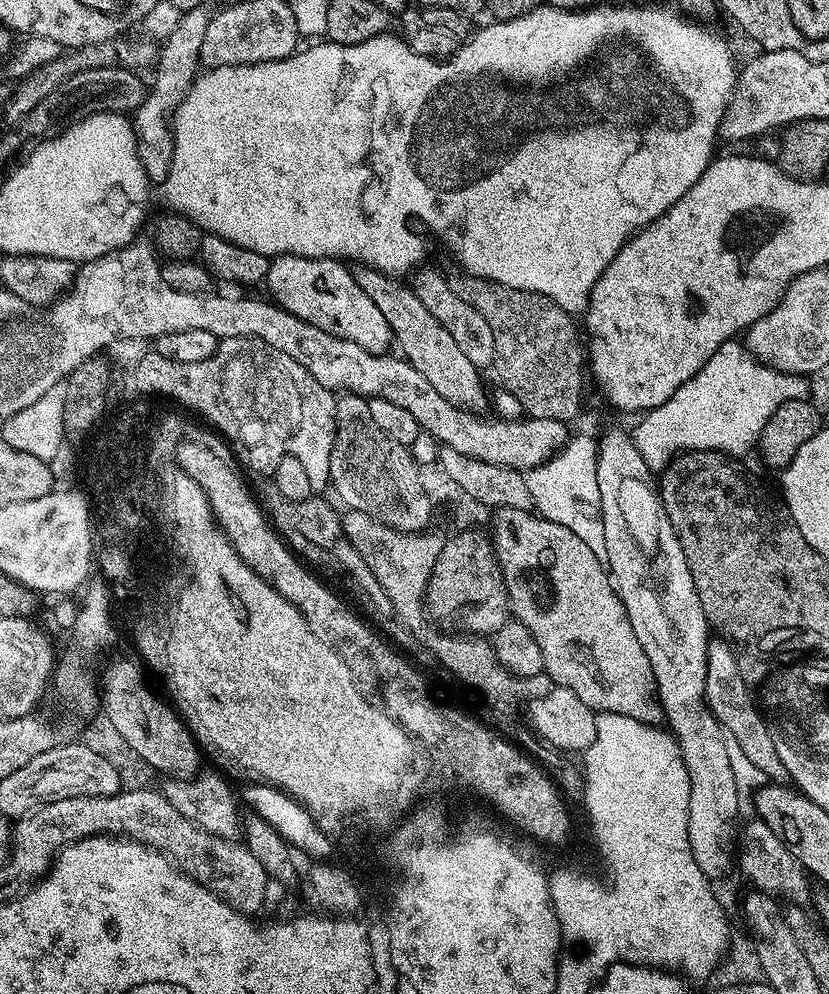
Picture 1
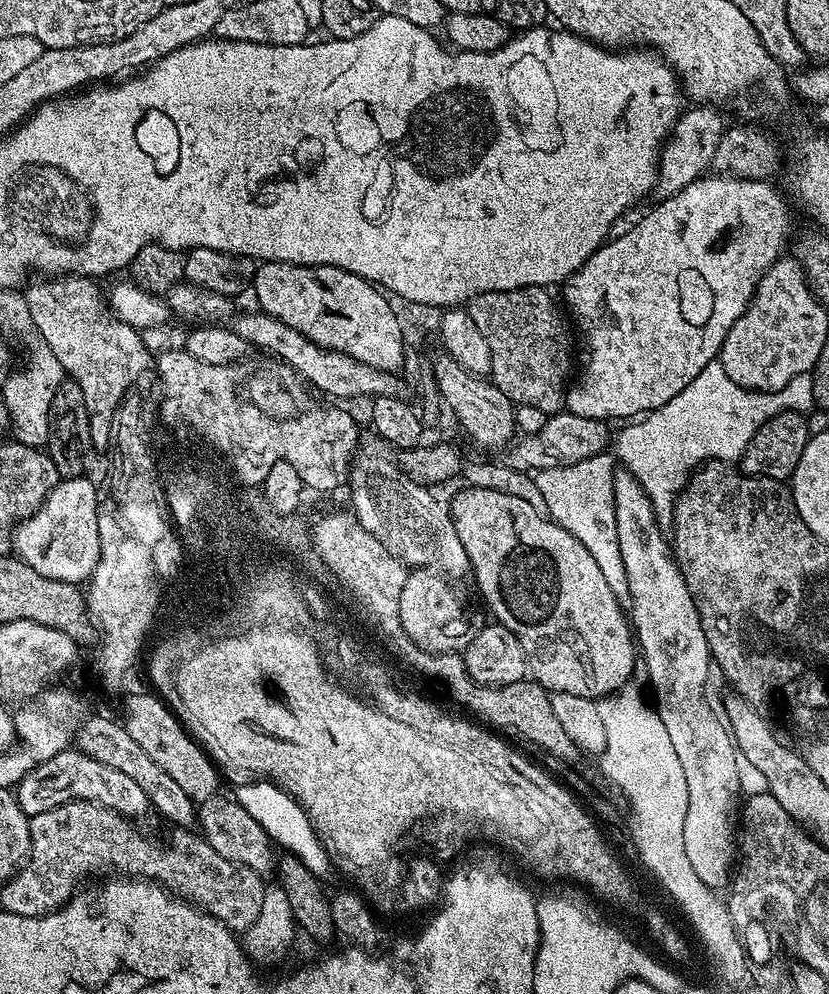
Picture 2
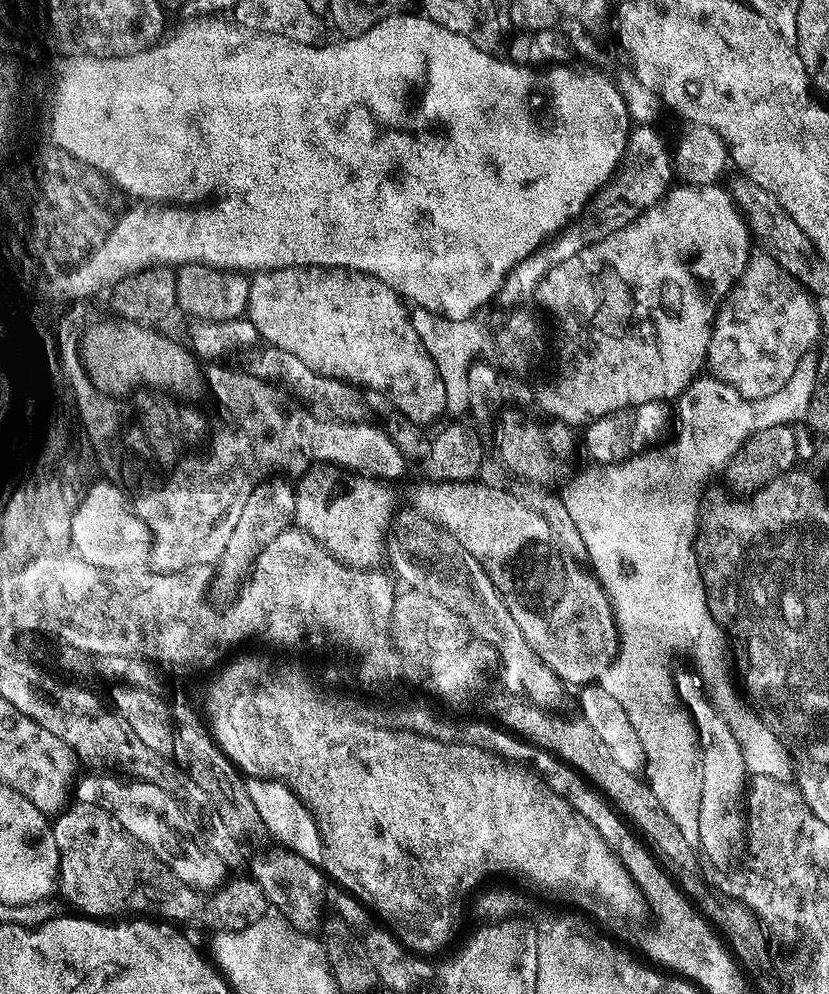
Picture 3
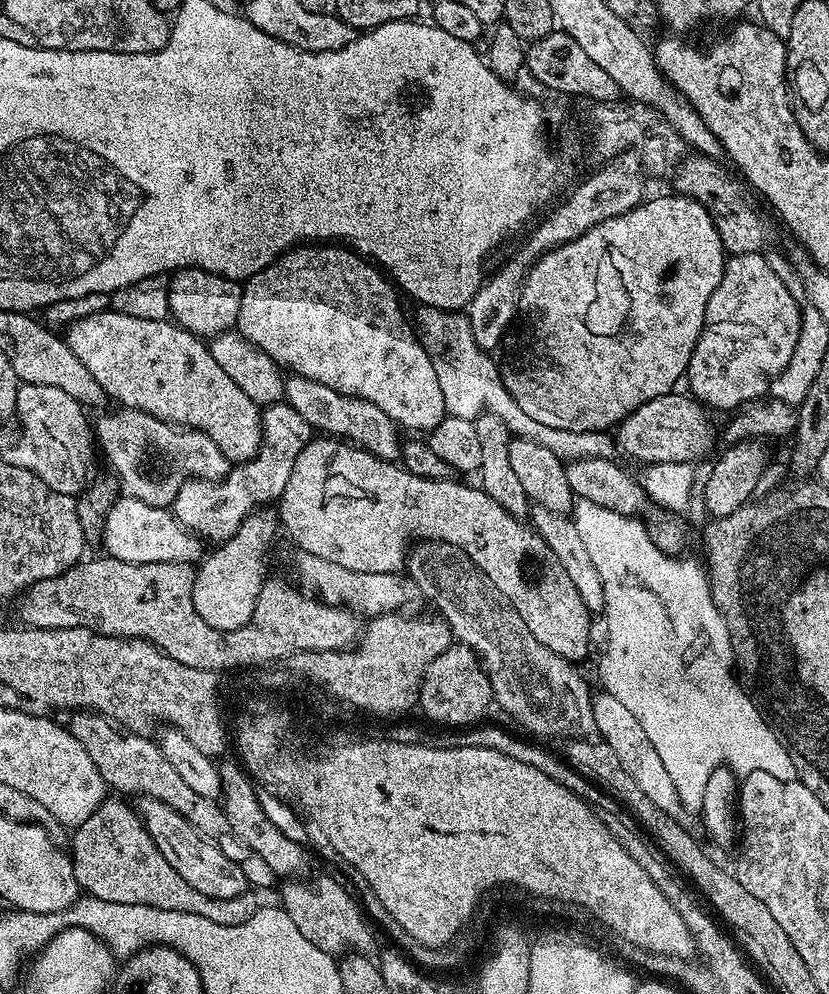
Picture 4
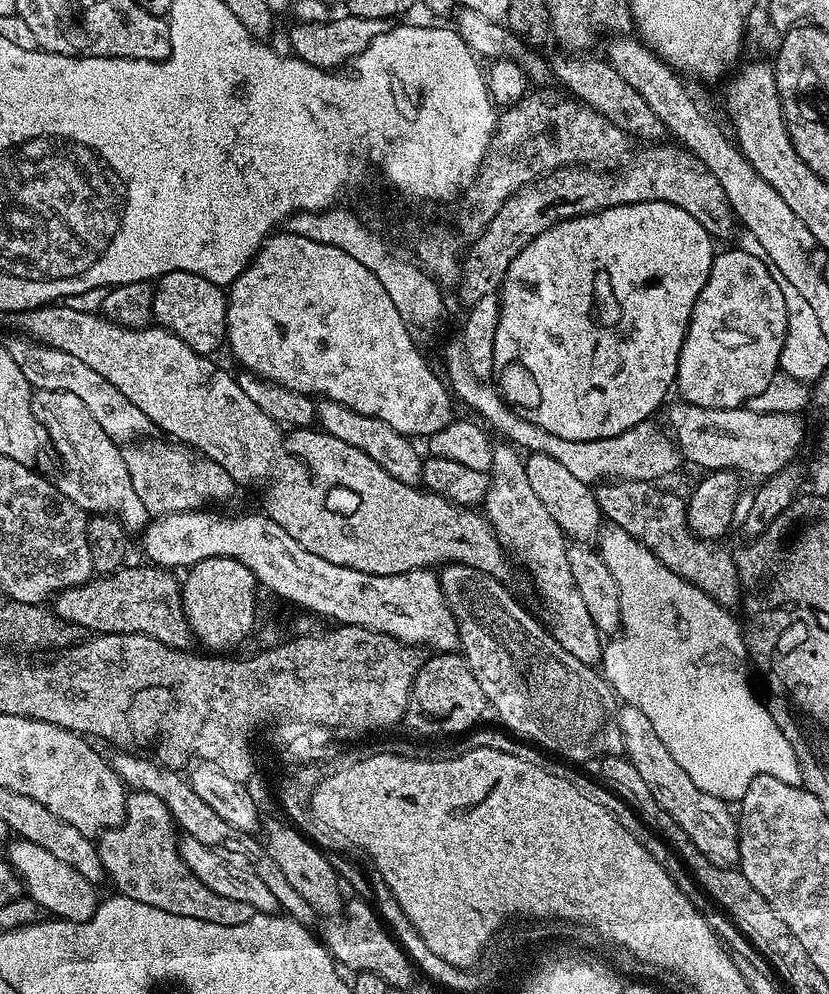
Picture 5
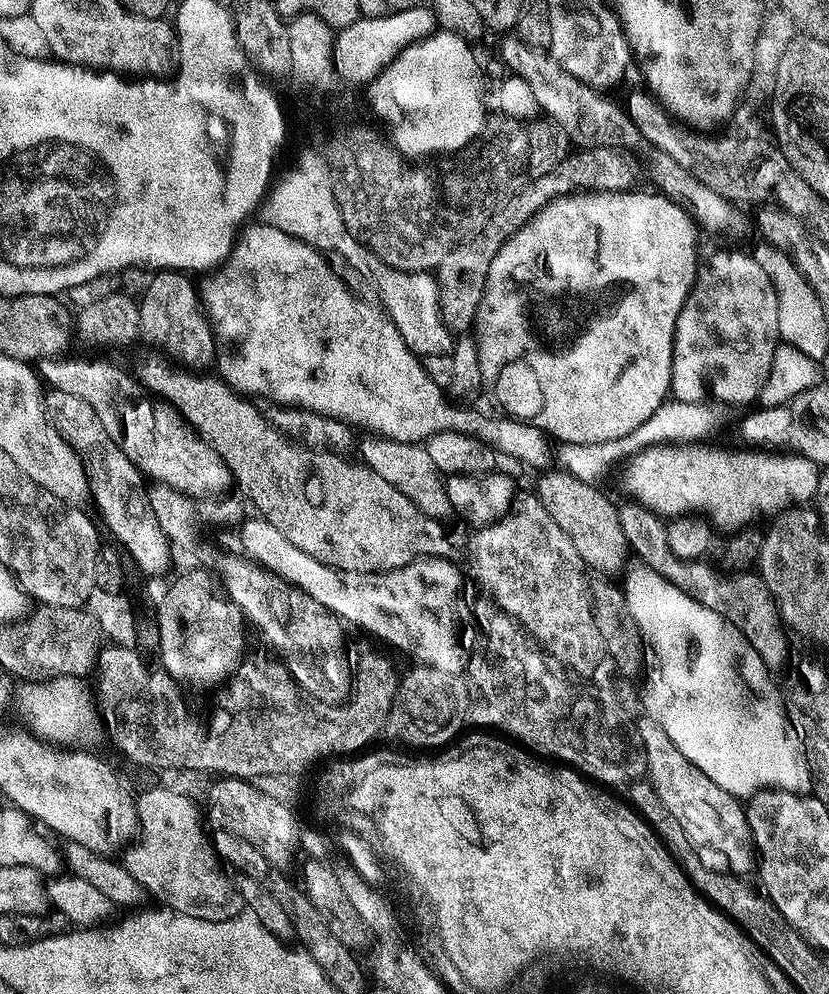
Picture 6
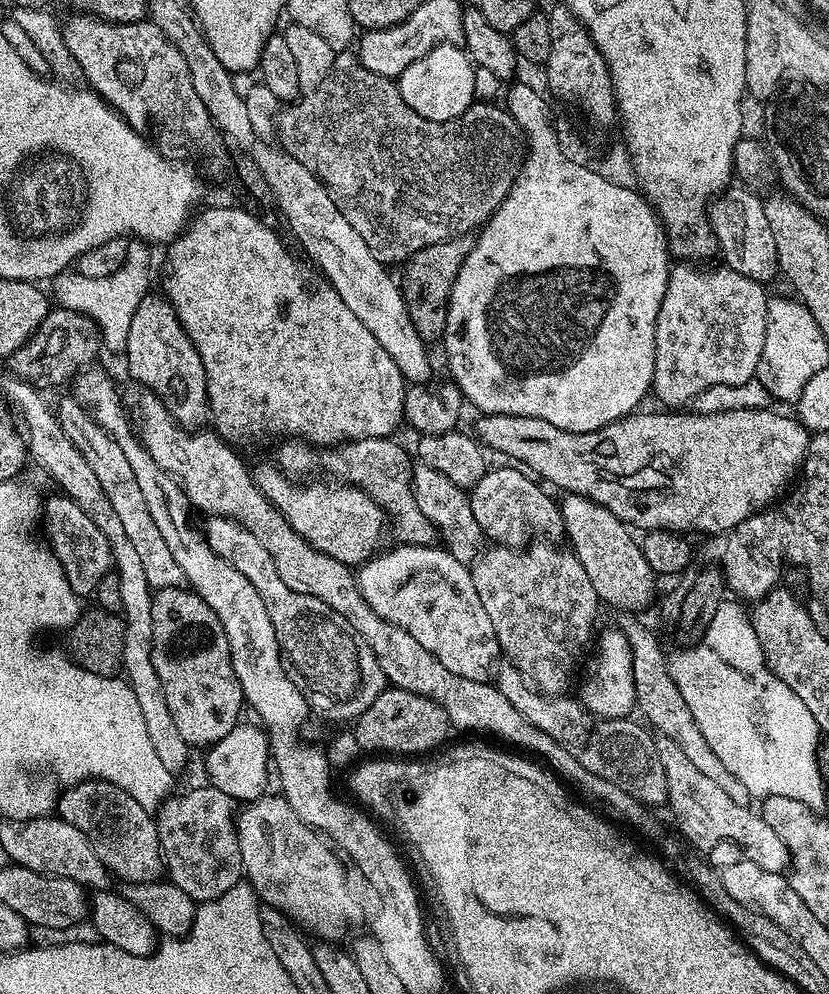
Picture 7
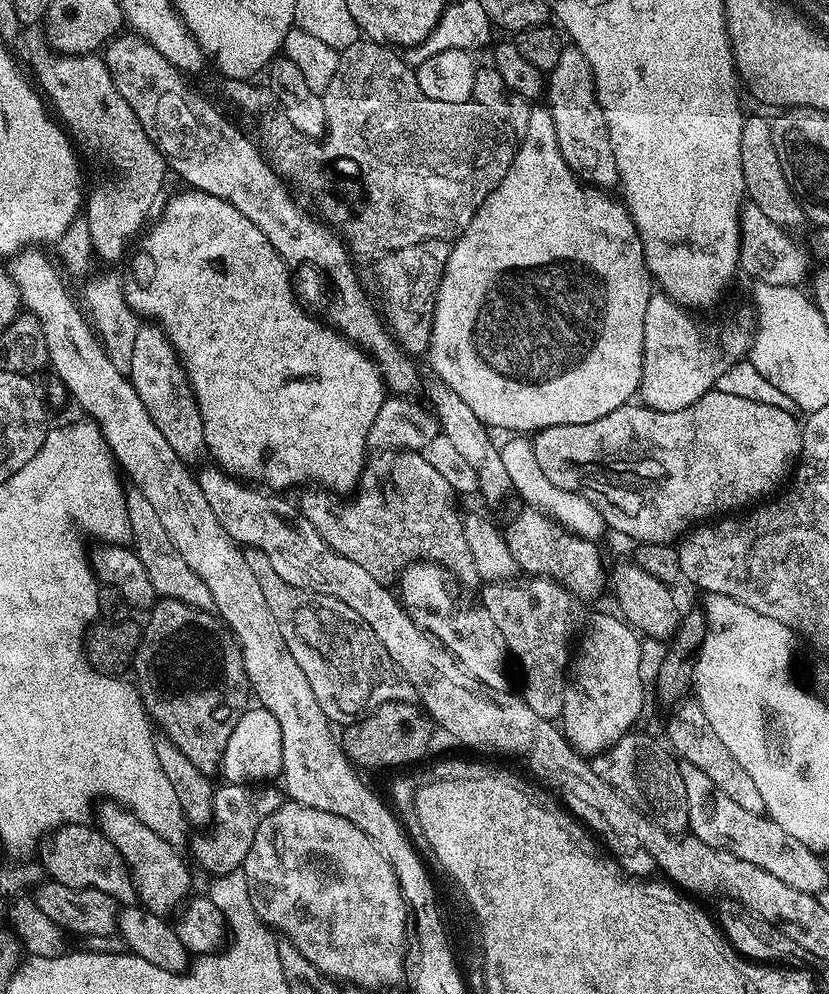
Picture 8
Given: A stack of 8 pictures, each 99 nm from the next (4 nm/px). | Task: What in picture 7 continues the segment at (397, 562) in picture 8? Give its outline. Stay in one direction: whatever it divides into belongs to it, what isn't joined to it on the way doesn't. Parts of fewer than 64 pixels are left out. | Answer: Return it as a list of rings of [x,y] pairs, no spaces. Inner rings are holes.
[[[288,438],[276,452],[275,463],[281,472],[289,478],[308,476],[311,472],[329,472],[329,477],[345,484],[361,488],[366,494],[378,502],[384,509],[384,515],[390,521],[390,532],[397,536],[400,544],[435,545],[438,531],[435,525],[426,518],[418,508],[412,495],[412,473],[414,460],[396,438],[366,438],[365,440],[349,440],[347,444],[335,446],[317,446],[299,438]]]

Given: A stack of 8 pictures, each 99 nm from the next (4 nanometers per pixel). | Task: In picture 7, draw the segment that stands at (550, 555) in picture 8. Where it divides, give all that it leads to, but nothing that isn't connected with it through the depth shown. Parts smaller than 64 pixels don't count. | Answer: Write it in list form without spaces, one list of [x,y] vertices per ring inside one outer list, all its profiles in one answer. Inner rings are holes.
[[[516,466],[510,467],[514,468],[493,467],[467,493],[470,507],[474,512],[475,518],[478,520],[484,536],[489,541],[492,540],[491,543],[493,545],[516,549],[523,549],[529,543],[530,538],[528,538],[528,535],[531,532],[537,532],[540,535],[537,537],[540,538],[556,538],[552,536],[563,537],[565,535],[564,523],[562,522],[559,503],[555,499],[552,501],[539,488],[541,485],[527,471],[521,470]]]

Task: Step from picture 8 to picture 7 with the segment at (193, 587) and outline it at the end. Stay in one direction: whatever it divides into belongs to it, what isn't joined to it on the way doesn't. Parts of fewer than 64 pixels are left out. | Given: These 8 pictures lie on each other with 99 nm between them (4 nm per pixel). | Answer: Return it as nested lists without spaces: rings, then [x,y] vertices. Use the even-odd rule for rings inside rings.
[[[68,398],[60,405],[55,405],[54,411],[62,434],[70,438],[70,442],[80,451],[82,458],[86,458],[90,470],[94,470],[94,478],[98,478],[110,506],[114,506],[114,514],[118,514],[118,519],[122,521],[122,527],[126,529],[130,543],[138,549],[142,571],[146,573],[146,582],[153,590],[185,587],[182,566],[174,562],[174,554],[170,554],[166,538],[162,538],[162,533],[150,515],[142,489],[134,479],[134,469],[131,468],[130,462],[126,462],[126,454],[122,454],[122,446],[118,446],[118,442],[114,442],[114,438],[110,438],[110,434],[106,434],[102,426],[98,426],[98,422],[75,398]]]

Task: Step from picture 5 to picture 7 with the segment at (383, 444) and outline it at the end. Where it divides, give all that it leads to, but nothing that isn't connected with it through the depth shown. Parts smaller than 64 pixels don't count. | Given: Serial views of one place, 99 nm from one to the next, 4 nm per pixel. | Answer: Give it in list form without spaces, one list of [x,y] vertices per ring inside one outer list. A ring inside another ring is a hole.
[[[417,465],[412,473],[412,495],[418,503],[418,508],[435,525],[444,546],[452,553],[458,562],[471,565],[480,556],[485,543],[485,536],[472,511],[467,491],[443,477],[438,470],[424,465]]]

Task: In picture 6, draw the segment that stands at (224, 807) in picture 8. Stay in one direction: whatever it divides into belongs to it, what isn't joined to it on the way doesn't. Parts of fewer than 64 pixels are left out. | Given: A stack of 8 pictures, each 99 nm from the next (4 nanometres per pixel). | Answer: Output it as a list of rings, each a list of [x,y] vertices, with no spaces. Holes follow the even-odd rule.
[[[148,788],[145,790],[141,796],[137,795],[135,797],[136,802],[136,813],[140,819],[140,830],[138,833],[138,839],[123,853],[122,863],[126,871],[130,874],[134,874],[134,878],[138,878],[138,882],[142,882],[145,893],[157,896],[159,903],[163,907],[172,909],[173,912],[181,912],[184,916],[189,916],[190,918],[202,918],[203,920],[224,920],[227,916],[235,916],[238,908],[237,905],[228,904],[228,899],[234,896],[234,884],[230,879],[228,881],[228,876],[224,873],[225,865],[222,863],[220,865],[220,860],[216,857],[216,848],[214,845],[208,841],[208,832],[204,829],[204,824],[206,825],[205,817],[202,815],[202,808],[195,804],[188,796],[183,796],[180,792],[175,792],[172,788]]]

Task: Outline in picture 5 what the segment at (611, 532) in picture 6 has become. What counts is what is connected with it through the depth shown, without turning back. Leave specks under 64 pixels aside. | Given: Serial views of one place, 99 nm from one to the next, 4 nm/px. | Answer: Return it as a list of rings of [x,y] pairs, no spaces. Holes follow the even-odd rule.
[[[531,453],[524,460],[527,481],[531,489],[535,491],[536,497],[546,506],[547,513],[564,532],[565,537],[572,542],[592,542],[600,535],[602,527],[602,515],[598,502],[595,500],[594,491],[589,485],[583,484],[570,470],[554,462],[546,454]]]

